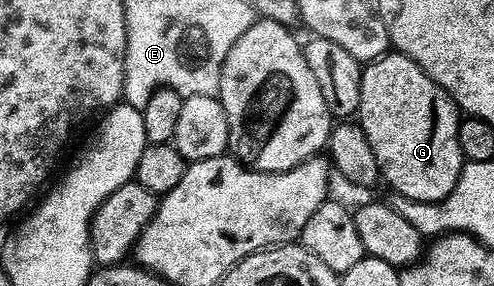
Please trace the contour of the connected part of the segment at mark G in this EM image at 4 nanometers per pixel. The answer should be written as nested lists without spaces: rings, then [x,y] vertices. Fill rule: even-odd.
[[[388,52],[363,66],[357,121],[365,132],[365,140],[369,140],[369,148],[373,148],[373,156],[377,156],[380,179],[387,181],[395,194],[422,202],[440,202],[453,192],[465,161],[459,143],[461,111],[449,92],[436,84],[412,58]]]

